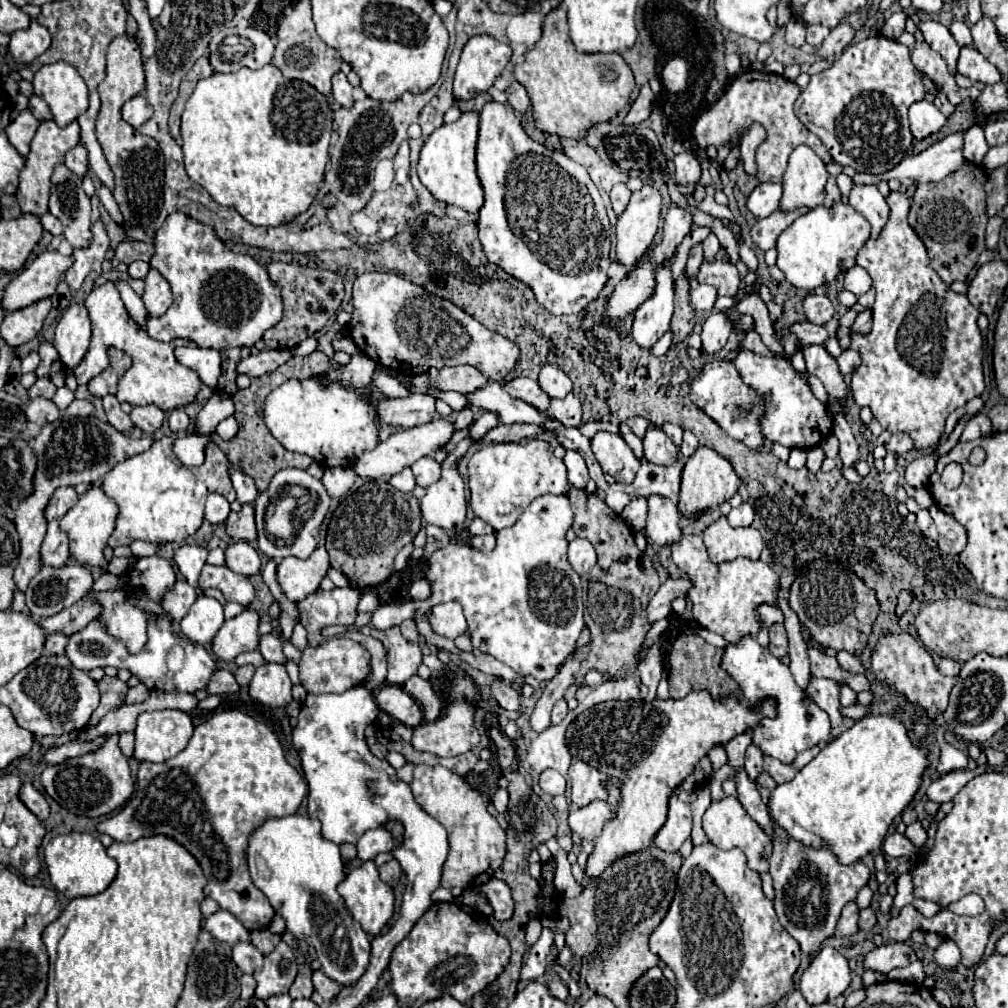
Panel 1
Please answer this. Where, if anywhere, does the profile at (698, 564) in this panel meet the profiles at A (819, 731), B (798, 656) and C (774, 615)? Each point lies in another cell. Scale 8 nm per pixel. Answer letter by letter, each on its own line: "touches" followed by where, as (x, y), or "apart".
A: touches (742, 636)
B: touches (778, 598)
C: touches (758, 612)

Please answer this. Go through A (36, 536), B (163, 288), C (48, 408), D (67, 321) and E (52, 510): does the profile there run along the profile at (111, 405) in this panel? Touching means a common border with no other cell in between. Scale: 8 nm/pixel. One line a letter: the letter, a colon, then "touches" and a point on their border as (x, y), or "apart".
A: touches (115, 427)
B: apart
C: apart
D: apart
E: apart

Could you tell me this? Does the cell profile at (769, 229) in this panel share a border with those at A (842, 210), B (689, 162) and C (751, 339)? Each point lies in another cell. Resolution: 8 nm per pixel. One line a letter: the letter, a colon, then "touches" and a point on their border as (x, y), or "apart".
A: touches (788, 226)
B: apart
C: apart

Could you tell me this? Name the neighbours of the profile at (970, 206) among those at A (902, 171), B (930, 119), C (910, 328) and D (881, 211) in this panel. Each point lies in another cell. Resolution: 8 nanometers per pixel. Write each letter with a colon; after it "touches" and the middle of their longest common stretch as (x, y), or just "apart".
A: touches (942, 178)
B: apart
C: touches (924, 245)
D: apart

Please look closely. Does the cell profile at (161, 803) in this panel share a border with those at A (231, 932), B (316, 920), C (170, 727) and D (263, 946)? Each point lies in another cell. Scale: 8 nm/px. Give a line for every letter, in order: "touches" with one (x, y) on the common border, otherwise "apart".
A: touches (238, 918)
B: touches (247, 863)
C: touches (172, 756)
D: touches (259, 928)

